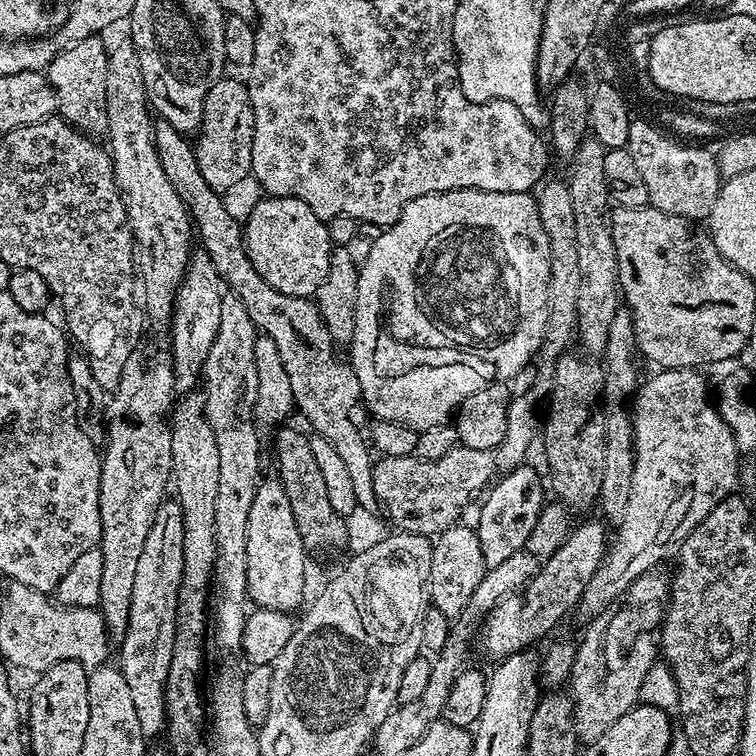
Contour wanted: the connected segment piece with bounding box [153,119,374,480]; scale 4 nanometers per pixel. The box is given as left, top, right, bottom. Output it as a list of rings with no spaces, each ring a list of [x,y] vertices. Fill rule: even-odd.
[[[162,119],[155,121],[153,136],[162,170],[174,192],[189,209],[199,245],[210,256],[225,287],[242,302],[256,328],[274,342],[288,374],[297,413],[306,418],[317,435],[326,438],[334,446],[345,467],[348,467],[351,480],[373,480],[371,447],[365,433],[363,436],[351,416],[355,404],[360,400],[360,383],[351,365],[345,359],[342,361],[338,358],[336,345],[315,303],[307,297],[290,296],[274,290],[254,269],[245,252],[241,223],[232,216],[223,202],[225,199],[202,176],[193,143]]]

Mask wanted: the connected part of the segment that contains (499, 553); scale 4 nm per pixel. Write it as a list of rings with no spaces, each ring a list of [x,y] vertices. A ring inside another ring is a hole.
[[[525,462],[519,468],[505,471],[504,477],[501,475],[487,489],[483,497],[484,505],[480,508],[480,517],[474,521],[474,527],[482,548],[485,569],[499,566],[502,562],[506,562],[506,558],[518,554],[522,546],[526,546],[530,538],[530,530],[534,530],[540,511],[544,509],[546,484],[545,481],[544,484],[540,481],[539,474],[530,465],[531,463]]]

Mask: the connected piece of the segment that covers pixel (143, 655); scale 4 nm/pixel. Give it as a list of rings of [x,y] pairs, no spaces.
[[[168,498],[155,511],[154,525],[146,536],[138,558],[134,577],[133,595],[126,634],[119,641],[120,673],[129,687],[130,699],[138,724],[146,740],[160,735],[166,726],[164,688],[173,656],[173,640],[176,633],[177,594],[180,591],[182,566],[182,541],[185,538],[185,522],[179,501]]]

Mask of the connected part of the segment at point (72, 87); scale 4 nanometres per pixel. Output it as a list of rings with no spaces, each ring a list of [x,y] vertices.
[[[94,34],[90,38],[82,38],[82,42],[74,42],[69,48],[59,49],[46,69],[48,85],[56,95],[56,112],[59,119],[93,138],[103,137],[108,131],[106,74],[109,51],[109,45],[105,44],[103,35]]]

